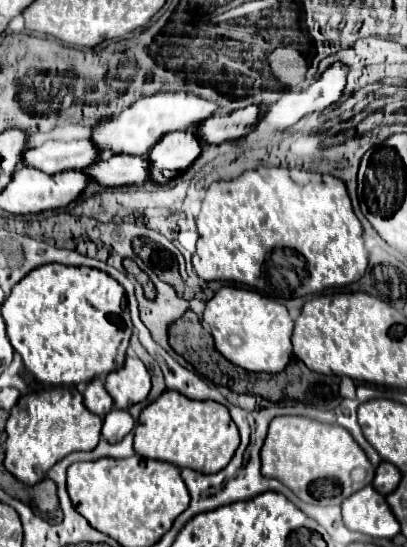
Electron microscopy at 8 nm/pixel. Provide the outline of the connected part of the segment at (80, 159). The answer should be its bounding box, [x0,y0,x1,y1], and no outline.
[24,140,100,174]

